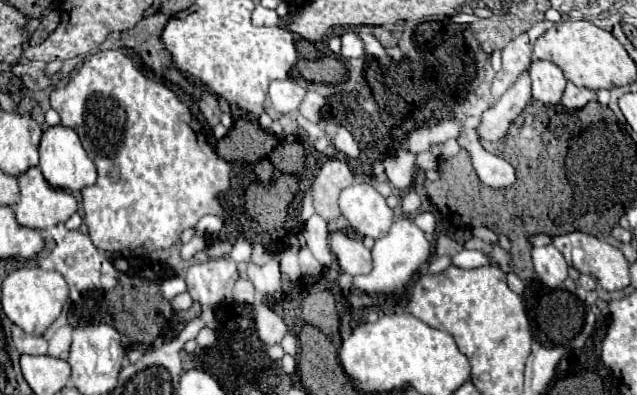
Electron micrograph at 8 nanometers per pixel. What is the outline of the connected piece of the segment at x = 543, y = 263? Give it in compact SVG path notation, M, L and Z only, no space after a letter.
M554 245L534 247L532 261L538 277L544 281L544 285L552 289L560 287L568 277L568 263L564 261L564 255Z

